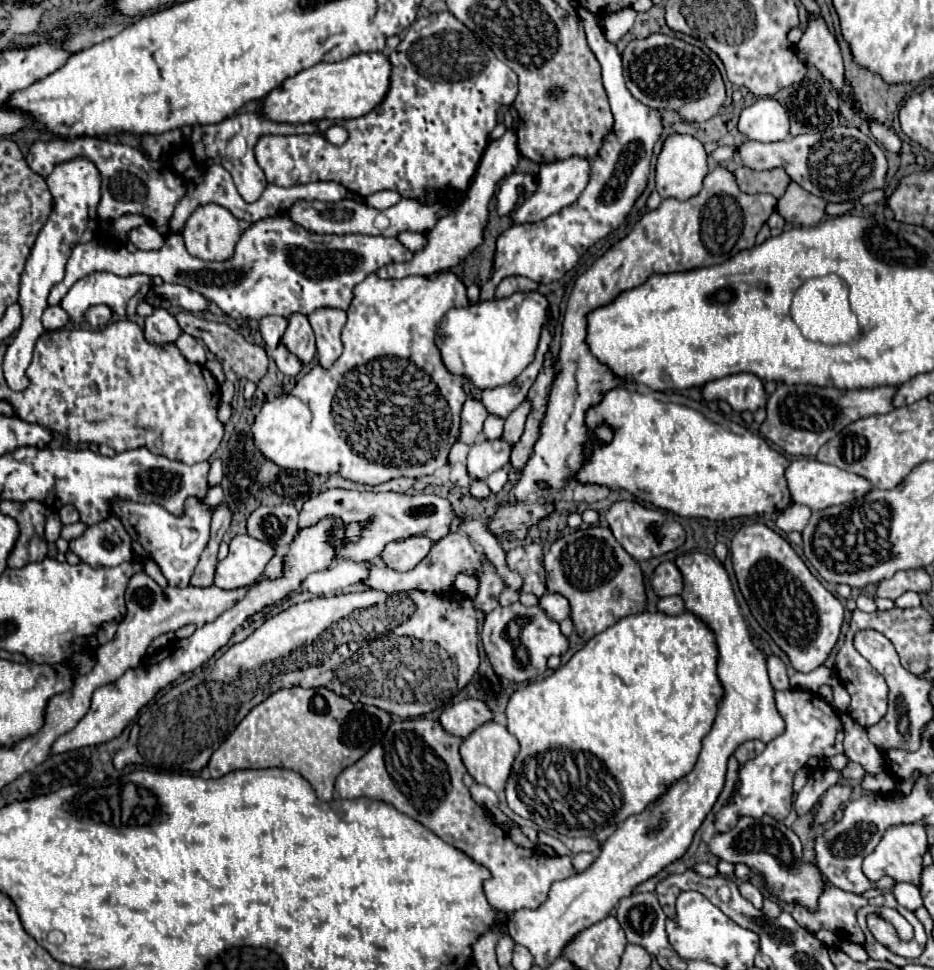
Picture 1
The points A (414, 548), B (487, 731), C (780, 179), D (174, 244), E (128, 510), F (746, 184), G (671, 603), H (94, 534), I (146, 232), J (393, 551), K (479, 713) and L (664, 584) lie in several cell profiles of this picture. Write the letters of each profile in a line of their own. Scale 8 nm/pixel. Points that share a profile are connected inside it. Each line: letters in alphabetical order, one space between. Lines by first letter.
A J
B
C F
D
E
G
H
I
K
L

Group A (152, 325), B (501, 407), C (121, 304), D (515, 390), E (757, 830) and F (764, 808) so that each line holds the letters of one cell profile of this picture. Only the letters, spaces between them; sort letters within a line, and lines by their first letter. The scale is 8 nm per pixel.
A
B D
C
E
F

